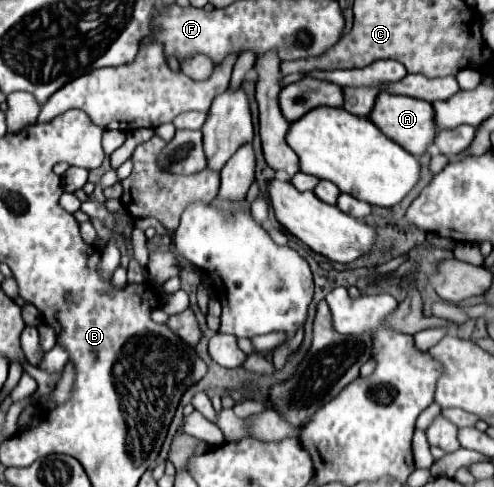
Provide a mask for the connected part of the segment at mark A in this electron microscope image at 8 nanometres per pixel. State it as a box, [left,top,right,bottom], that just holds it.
[369,91,435,157]

